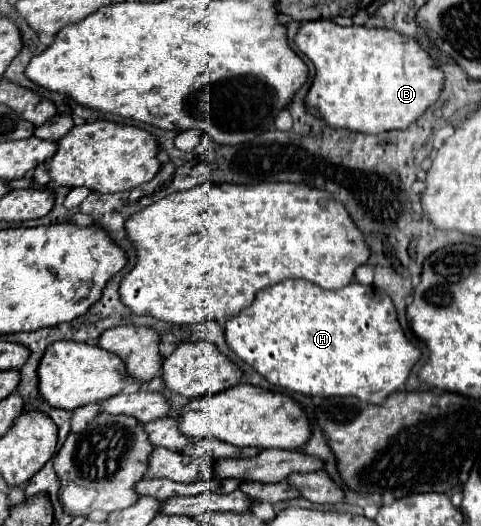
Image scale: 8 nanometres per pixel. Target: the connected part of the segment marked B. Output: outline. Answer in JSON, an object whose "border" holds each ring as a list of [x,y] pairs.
{"border":[[[315,20],[305,22],[299,28],[295,46],[315,66],[315,78],[305,96],[305,106],[311,108],[331,128],[345,128],[363,134],[405,130],[439,98],[439,92],[443,88],[443,72],[437,70],[431,56],[413,38],[391,32],[387,28],[343,28],[331,20]]]}

